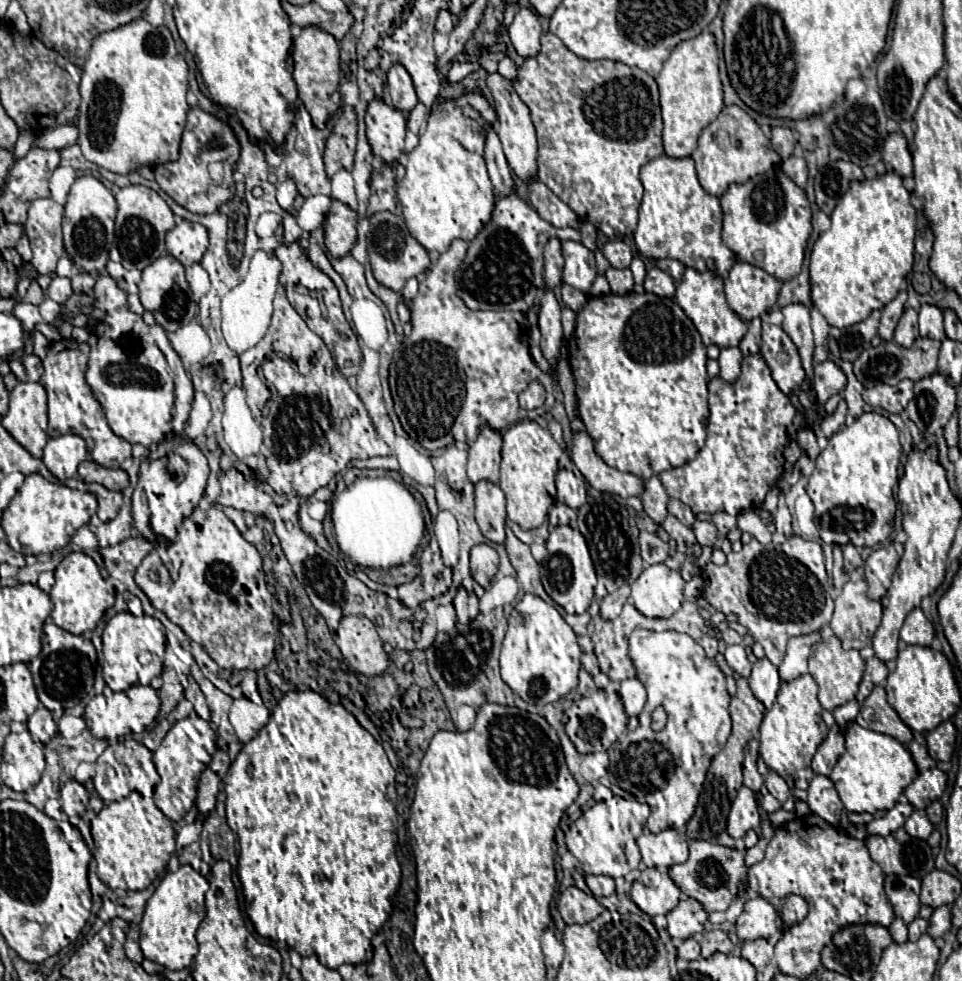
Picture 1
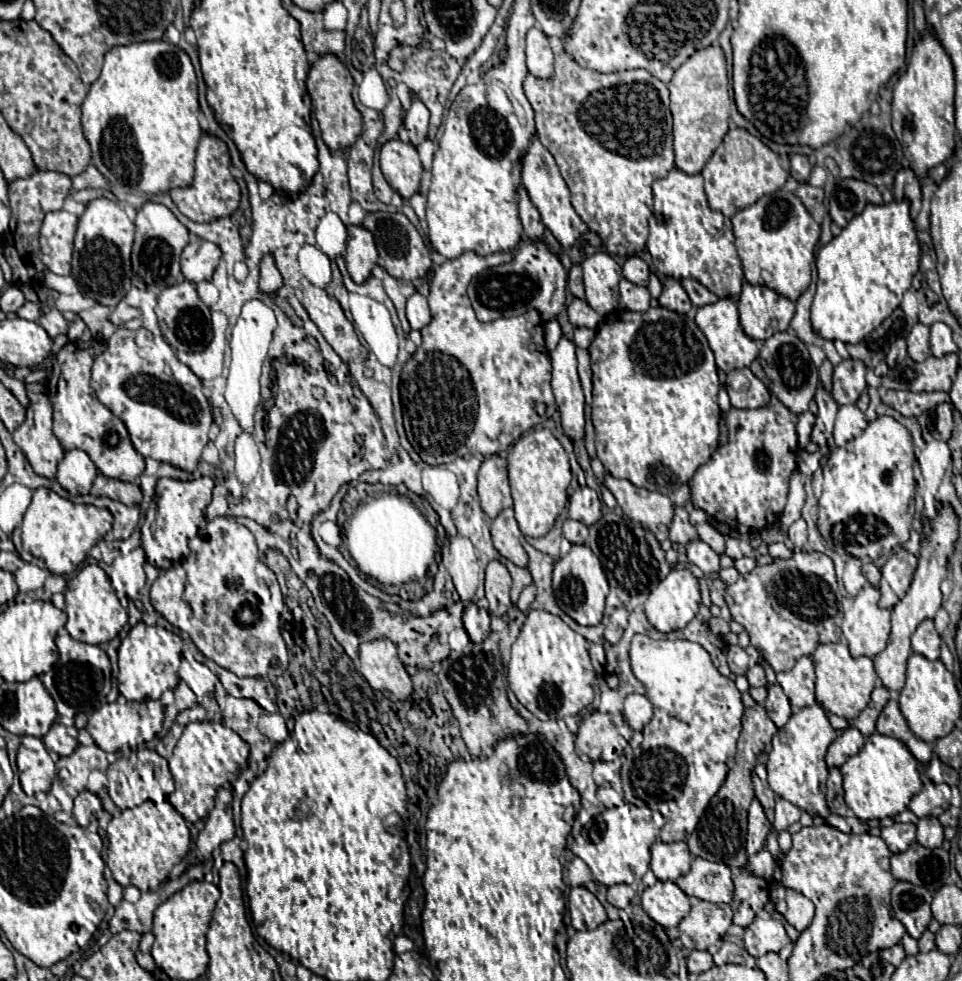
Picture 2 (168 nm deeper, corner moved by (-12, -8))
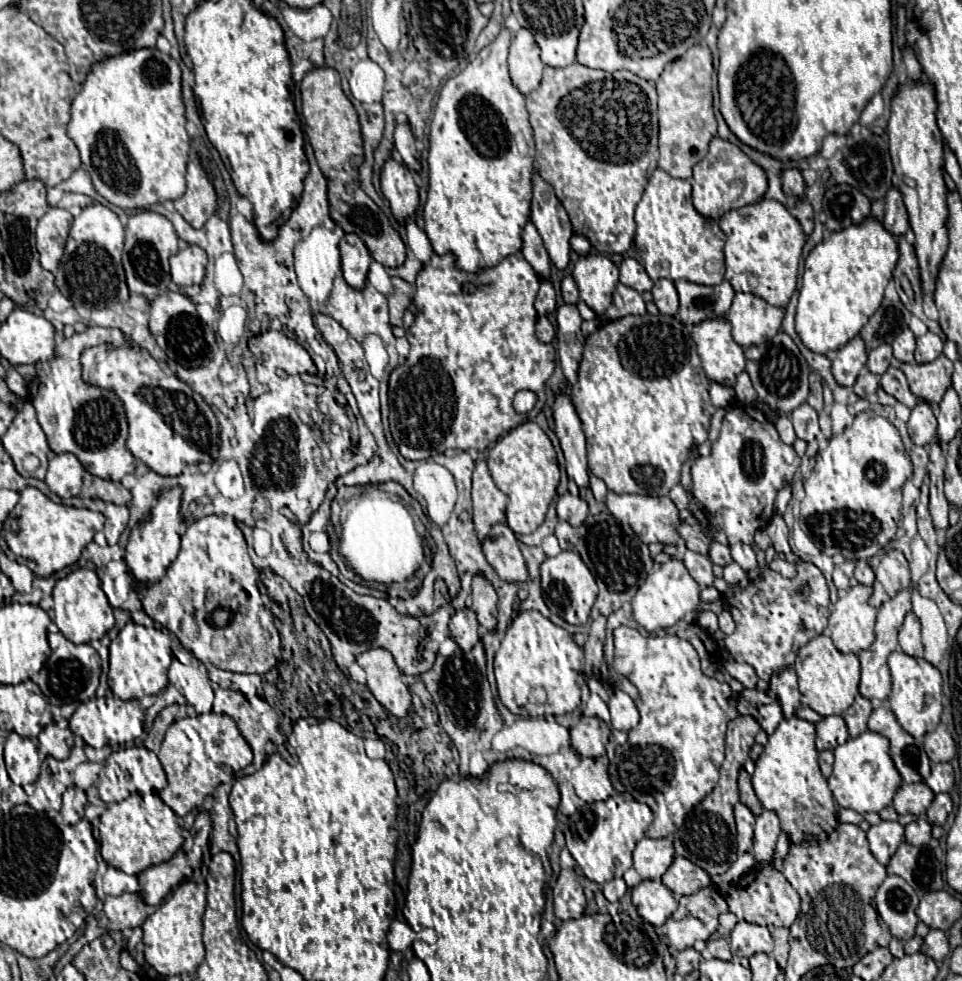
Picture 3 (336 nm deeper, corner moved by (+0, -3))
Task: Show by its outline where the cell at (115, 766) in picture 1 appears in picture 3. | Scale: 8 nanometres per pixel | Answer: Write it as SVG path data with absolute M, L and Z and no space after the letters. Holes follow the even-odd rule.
M135 746L112 752L106 759L105 766L100 773L98 792L106 804L121 802L132 793L146 794L151 789L159 792L166 785L166 775L157 755L144 746Z

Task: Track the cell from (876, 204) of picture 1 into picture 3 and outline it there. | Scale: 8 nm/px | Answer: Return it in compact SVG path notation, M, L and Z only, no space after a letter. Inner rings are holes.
M872 215L820 241L804 261L802 289L796 307L796 333L802 343L810 351L828 353L854 339L880 307L898 259L900 249L896 237Z

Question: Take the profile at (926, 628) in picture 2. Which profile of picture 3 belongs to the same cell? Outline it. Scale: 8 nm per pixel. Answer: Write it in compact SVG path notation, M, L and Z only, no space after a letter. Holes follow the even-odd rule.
M914 613L906 615L904 625L898 633L898 643L900 643L900 647L906 655L912 655L912 657L924 655L924 647L922 647L922 641L920 641L920 621Z

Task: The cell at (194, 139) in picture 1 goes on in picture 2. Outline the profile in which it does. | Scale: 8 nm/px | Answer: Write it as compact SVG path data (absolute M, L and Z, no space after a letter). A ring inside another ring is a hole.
M208 132L202 134L198 150L196 150L196 172L194 182L190 188L176 188L170 192L172 202L178 206L178 210L192 222L214 222L218 218L230 216L240 202L240 188L234 180L234 176L228 170L230 166L230 154L222 140L210 136Z

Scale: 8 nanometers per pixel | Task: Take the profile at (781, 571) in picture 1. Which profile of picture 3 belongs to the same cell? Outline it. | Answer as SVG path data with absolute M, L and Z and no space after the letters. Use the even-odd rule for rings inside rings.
M798 561L796 577L792 579L766 569L762 581L750 581L742 589L738 589L738 585L728 585L728 591L724 593L724 607L732 613L736 623L734 635L724 639L728 651L736 661L750 663L756 669L756 675L768 681L776 669L794 665L796 653L802 645L812 637L822 635L828 625L830 597L822 571L810 561Z

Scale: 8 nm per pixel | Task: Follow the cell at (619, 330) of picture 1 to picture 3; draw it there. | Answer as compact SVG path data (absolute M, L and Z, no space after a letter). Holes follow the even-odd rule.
M626 315L620 319L610 319L602 323L592 335L586 337L584 343L584 355L580 361L580 371L578 371L578 383L572 387L572 401L576 407L576 413L582 421L582 429L586 435L586 451L588 451L588 467L590 471L606 483L606 487L614 493L638 493L638 495L668 495L670 487L680 483L680 469L684 461L690 457L692 449L702 445L708 439L708 429L710 429L710 417L714 413L714 405L708 395L708 377L704 375L700 367L700 357L696 353L696 343L692 339L690 327L678 321L672 315Z

